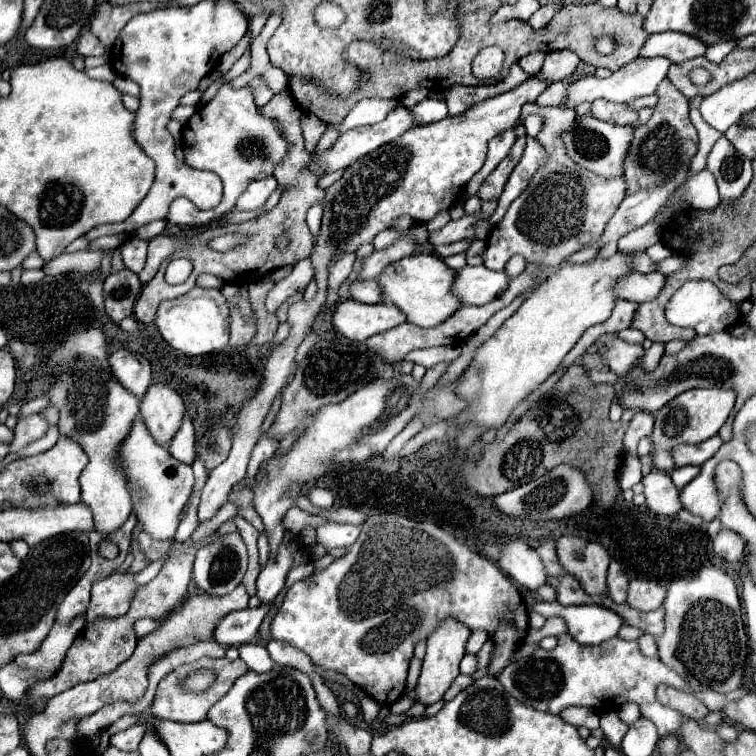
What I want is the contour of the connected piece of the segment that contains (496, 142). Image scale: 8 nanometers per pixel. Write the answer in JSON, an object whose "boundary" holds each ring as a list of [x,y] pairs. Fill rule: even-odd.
{"boundary":[[[507,130],[507,132],[495,136],[495,138],[489,142],[489,152],[487,152],[487,160],[485,160],[483,168],[481,168],[481,170],[467,182],[467,186],[465,186],[465,194],[467,194],[467,196],[477,194],[481,182],[483,182],[483,180],[497,168],[497,164],[509,154],[515,138],[517,138],[517,136],[515,136],[515,130]]]}

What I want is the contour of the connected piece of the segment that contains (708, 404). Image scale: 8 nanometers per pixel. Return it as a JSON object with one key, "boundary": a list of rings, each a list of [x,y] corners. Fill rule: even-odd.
{"boundary":[[[693,388],[689,392],[679,394],[675,400],[667,402],[655,414],[655,430],[653,430],[655,452],[651,454],[655,468],[671,472],[675,468],[675,463],[669,458],[669,448],[677,444],[701,444],[711,436],[715,436],[729,418],[733,404],[735,404],[735,392],[723,388]]]}

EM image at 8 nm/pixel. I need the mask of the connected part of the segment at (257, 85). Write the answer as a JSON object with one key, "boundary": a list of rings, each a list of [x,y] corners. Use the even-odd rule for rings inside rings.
{"boundary":[[[259,76],[254,78],[248,86],[253,90],[253,96],[257,106],[265,106],[274,95],[271,89],[265,84],[264,80]]]}

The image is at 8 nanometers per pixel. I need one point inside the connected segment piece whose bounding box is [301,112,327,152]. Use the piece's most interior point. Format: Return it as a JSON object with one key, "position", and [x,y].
{"position":[312,127]}

